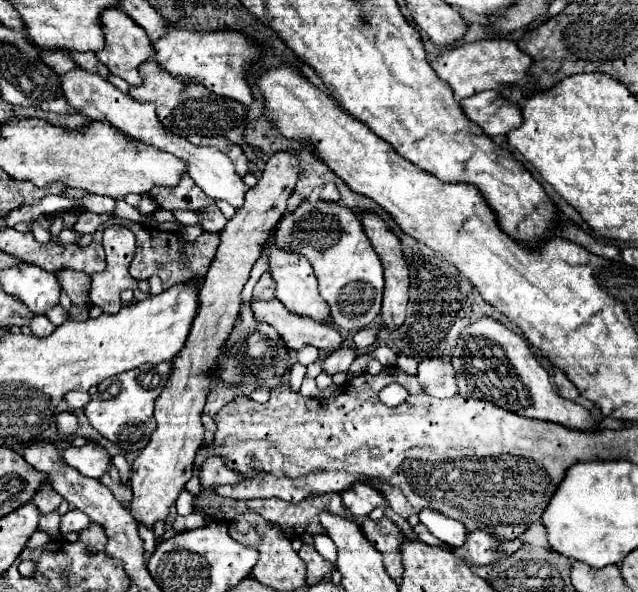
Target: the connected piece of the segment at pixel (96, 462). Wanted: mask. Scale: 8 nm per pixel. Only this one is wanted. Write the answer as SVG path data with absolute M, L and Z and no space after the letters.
M86 443L84 447L68 447L64 453L62 453L64 461L78 469L82 475L86 477L102 477L104 473L110 471L110 455L108 451L100 445L100 443Z

